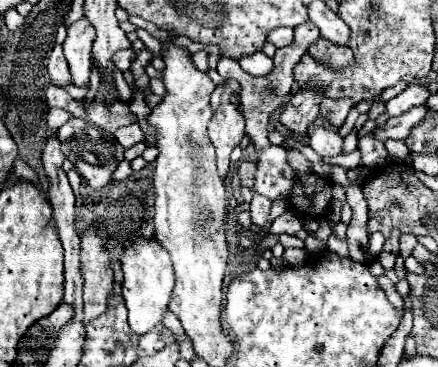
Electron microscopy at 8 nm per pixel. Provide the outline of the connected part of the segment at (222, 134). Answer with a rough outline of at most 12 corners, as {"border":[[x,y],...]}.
{"border":[[234,79],[216,85],[208,125],[220,177],[230,171],[230,153],[244,137],[244,115],[232,95]]}

